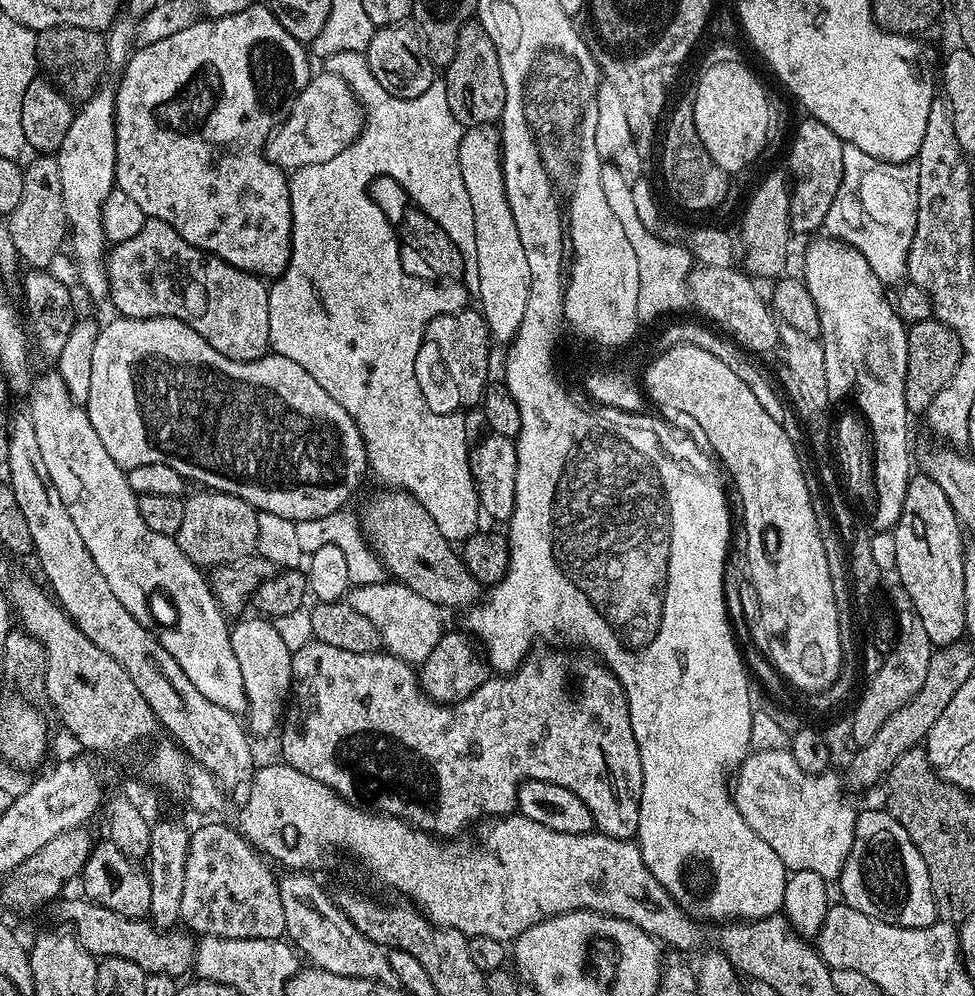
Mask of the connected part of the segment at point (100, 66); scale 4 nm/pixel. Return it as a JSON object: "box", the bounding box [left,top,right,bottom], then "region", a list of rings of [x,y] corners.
{"box":[36,26,110,102],"region":[[[58,26],[39,33],[36,37],[36,59],[39,71],[73,102],[89,100],[105,83],[104,71],[110,68],[105,33],[82,30],[82,26]]]}

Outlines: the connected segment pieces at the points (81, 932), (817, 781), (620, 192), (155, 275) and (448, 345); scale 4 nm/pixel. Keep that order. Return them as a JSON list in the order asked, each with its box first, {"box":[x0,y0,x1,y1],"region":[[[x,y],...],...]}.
[{"box":[55,898,196,978],"region":[[[60,898],[55,901],[55,904],[57,903],[56,916],[62,923],[72,924],[71,935],[76,937],[76,941],[91,956],[130,958],[130,962],[142,966],[145,974],[166,974],[173,978],[180,978],[187,968],[189,971],[193,967],[196,958],[196,940],[187,931],[157,928],[148,918],[139,920],[126,918],[122,914],[114,914],[114,910],[110,910],[106,906],[93,904],[87,898],[64,899]]]},{"box":[730,748,858,881],"region":[[[764,748],[761,752],[755,752],[745,756],[740,767],[735,769],[734,783],[730,788],[732,801],[738,806],[754,834],[761,836],[766,846],[770,846],[770,850],[774,850],[774,854],[782,858],[785,868],[792,872],[810,870],[826,881],[839,881],[840,871],[850,854],[858,815],[858,808],[844,797],[846,784],[841,773],[839,776],[836,770],[829,770],[817,776],[806,774],[806,770],[802,770],[798,762],[794,762],[791,751],[785,749],[783,752],[780,748]]]},{"box":[602,162,694,321],"region":[[[616,162],[602,163],[602,190],[606,193],[606,202],[614,210],[614,218],[622,225],[630,246],[634,246],[634,255],[638,258],[638,314],[637,321],[656,320],[667,312],[680,312],[688,304],[688,275],[692,272],[694,261],[692,253],[683,243],[671,244],[663,240],[660,234],[642,226],[631,194],[629,177]]]},{"box":[106,218,270,360],"region":[[[151,218],[145,219],[142,230],[138,230],[138,234],[134,234],[134,238],[126,238],[126,242],[121,244],[113,244],[106,252],[106,267],[108,269],[108,296],[112,304],[117,308],[120,316],[129,316],[130,318],[158,318],[159,316],[169,316],[175,320],[181,320],[186,326],[190,326],[202,338],[206,338],[206,342],[210,342],[210,346],[214,346],[214,350],[218,350],[218,354],[226,354],[226,358],[234,358],[235,360],[257,360],[263,356],[269,355],[270,352],[270,306],[268,305],[268,289],[269,285],[255,272],[244,272],[240,268],[235,268],[227,264],[222,258],[211,256],[209,252],[204,252],[200,248],[196,248],[190,242],[186,242],[186,238],[182,238],[178,234],[178,230],[174,230],[174,226],[170,226],[161,220]]]},{"box":[426,306,494,410],"region":[[[469,306],[458,312],[435,316],[428,324],[426,335],[431,341],[436,341],[441,348],[446,370],[449,371],[450,379],[459,393],[460,408],[466,410],[466,408],[474,407],[475,404],[477,407],[483,401],[484,389],[490,383],[488,355],[491,354],[494,344],[483,313],[475,307]]]}]

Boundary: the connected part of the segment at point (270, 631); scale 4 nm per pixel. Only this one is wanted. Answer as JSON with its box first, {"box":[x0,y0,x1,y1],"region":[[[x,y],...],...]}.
{"box":[231,619,293,736],"region":[[[237,619],[231,625],[232,649],[234,650],[234,658],[238,658],[238,666],[242,666],[242,682],[246,686],[246,698],[248,699],[247,727],[253,733],[256,731],[258,735],[264,736],[267,732],[273,731],[272,733],[275,733],[277,731],[278,721],[282,716],[280,688],[288,690],[292,686],[293,649],[288,648],[283,634],[272,625],[275,623],[271,619],[244,619]]]}

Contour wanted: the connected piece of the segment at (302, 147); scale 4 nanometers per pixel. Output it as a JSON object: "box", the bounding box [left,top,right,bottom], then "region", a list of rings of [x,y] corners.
{"box":[266,70,364,170],"region":[[[327,70],[321,72],[321,76],[320,73],[313,75],[306,87],[298,93],[292,107],[288,109],[284,123],[268,139],[266,155],[279,168],[295,170],[311,164],[330,162],[330,158],[334,158],[334,154],[338,154],[346,146],[350,146],[356,141],[361,128],[364,127],[364,110],[360,101],[356,99],[356,95],[352,93],[352,87],[332,72]]]}

